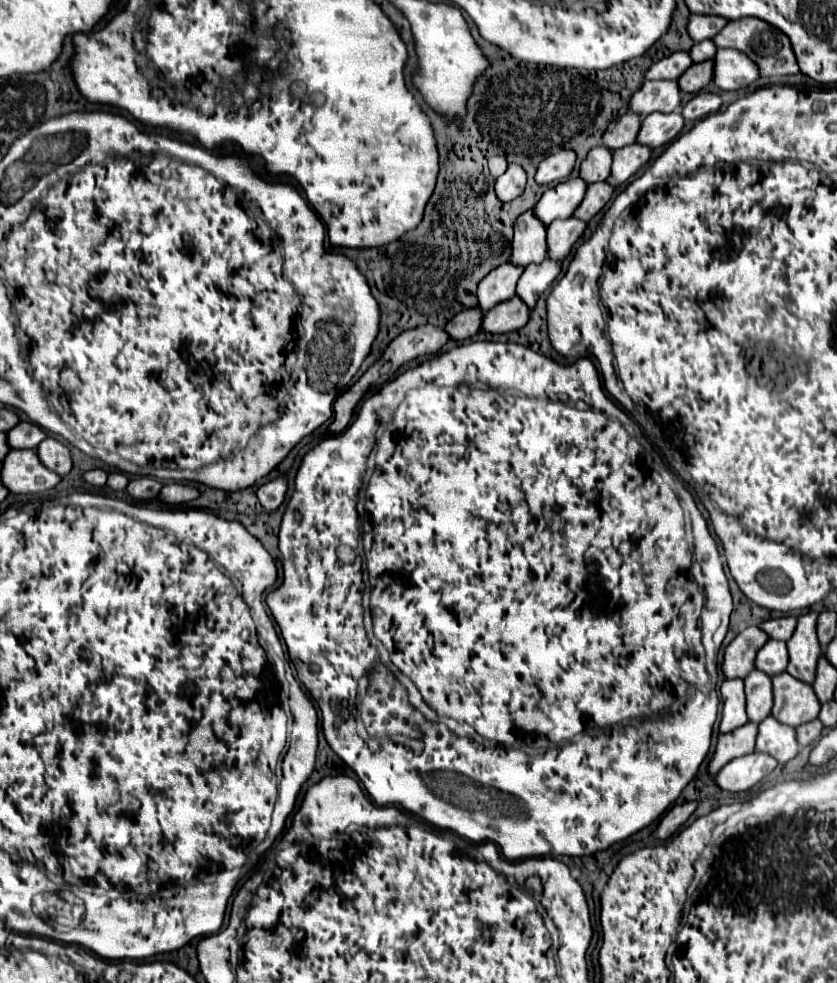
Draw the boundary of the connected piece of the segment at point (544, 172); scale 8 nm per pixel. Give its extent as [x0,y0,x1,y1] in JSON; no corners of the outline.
[536,149,576,185]

